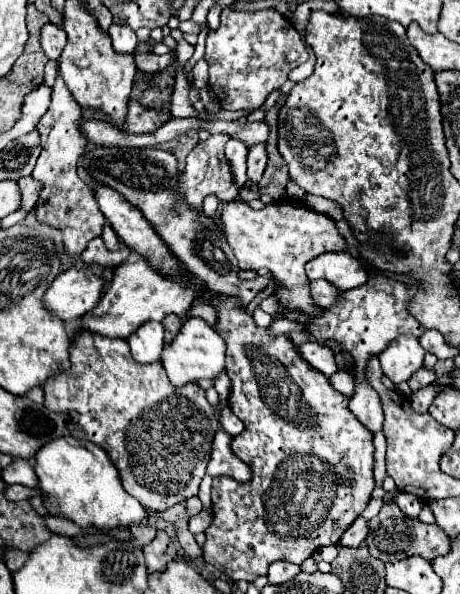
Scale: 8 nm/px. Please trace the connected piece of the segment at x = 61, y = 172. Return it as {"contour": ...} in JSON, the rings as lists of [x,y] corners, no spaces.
{"contour":[[[58,77],[52,87],[50,109],[46,111],[46,115],[40,119],[36,127],[42,139],[42,153],[38,157],[32,177],[36,177],[42,183],[42,191],[34,207],[34,215],[38,223],[48,225],[62,233],[64,251],[68,255],[80,255],[86,249],[88,241],[102,233],[102,227],[106,223],[104,213],[98,209],[98,203],[94,201],[94,193],[90,185],[86,185],[76,175],[76,161],[86,147],[84,137],[78,131],[80,121],[84,121],[80,105],[74,101],[72,93],[66,89],[62,77]]]}

